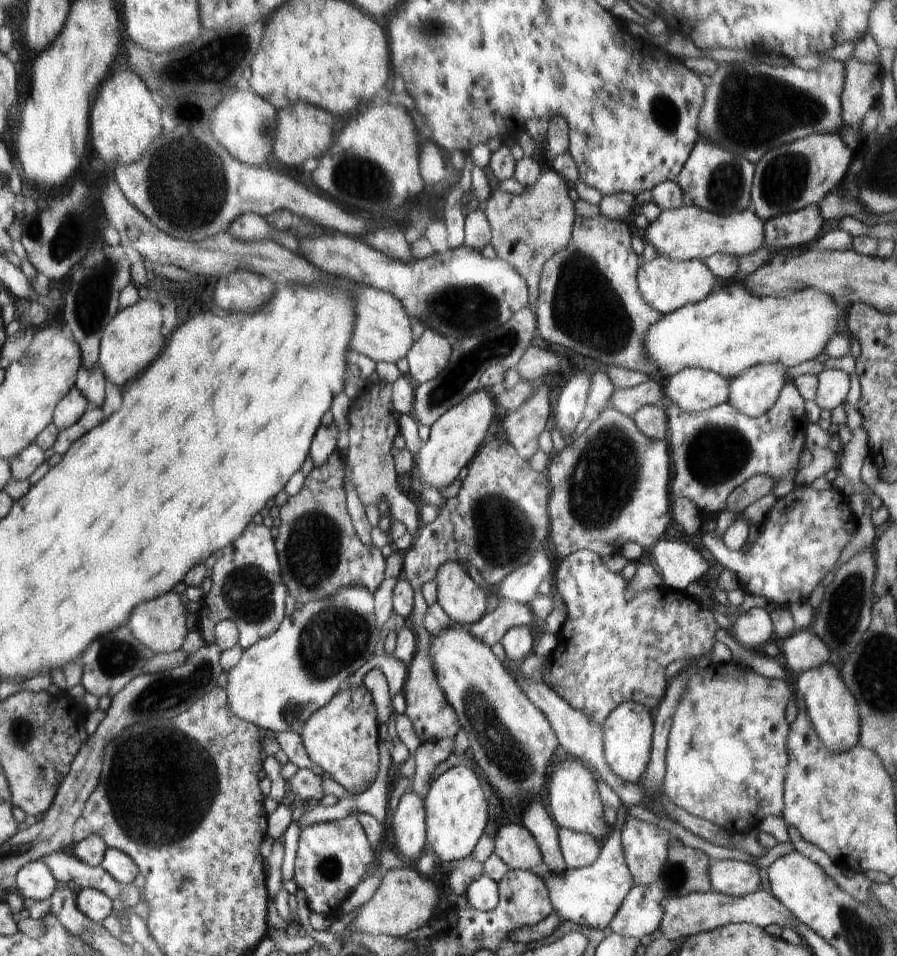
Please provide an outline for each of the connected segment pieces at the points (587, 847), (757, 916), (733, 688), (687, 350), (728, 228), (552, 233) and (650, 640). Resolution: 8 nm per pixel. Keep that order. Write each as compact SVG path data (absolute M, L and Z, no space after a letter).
M560 826L558 840L567 868L582 868L596 862L602 845L602 841L592 838L590 834L574 832Z
M764 888L741 897L717 893L710 889L705 893L690 893L680 897L660 895L659 899L660 906L664 908L664 916L658 932L666 940L683 940L688 936L710 932L730 923L752 923L763 929L769 924L778 924L782 929L786 926L795 929L796 926L802 924L796 916L792 916L780 904L774 895Z
M736 661L712 663L705 669L700 669L700 672L696 672L688 680L686 690L682 694L682 700L676 706L676 712L672 716L662 788L662 791L666 794L666 798L672 804L676 804L678 808L686 810L688 814L694 814L698 818L704 818L704 820L716 824L724 832L730 833L731 835L742 834L744 830L756 830L756 828L760 828L763 820L768 818L768 816L781 816L783 814L784 778L788 766L786 744L788 742L788 732L790 732L790 723L786 720L786 706L788 706L790 698L792 698L792 690L790 690L788 681L764 678L754 672L750 667L738 664Z
M741 279L721 283L720 288L696 304L687 304L674 312L663 315L652 324L644 338L644 348L648 356L656 362L657 378L665 380L678 374L682 368L699 368L714 371L731 380L740 376L744 370L760 364L782 364L792 368L806 360L816 359L824 352L828 341L837 334L840 322L838 304L820 290L802 290L790 298L752 296Z
M682 206L660 212L645 230L645 243L653 246L660 256L668 260L704 261L712 254L722 253L741 257L758 250L764 244L764 223L748 209L729 215L714 214L697 206Z
M550 169L542 172L538 180L524 194L492 191L484 210L490 224L491 244L497 257L520 273L529 290L529 307L536 312L542 268L551 256L568 246L576 212L568 197L566 181Z
M582 549L565 556L560 566L558 566L558 570L556 570L556 594L562 598L567 613L566 620L564 620L560 630L555 634L557 645L547 658L548 662L544 667L544 672L542 672L542 680L554 689L556 694L559 694L572 708L578 708L584 714L588 714L594 724L603 724L608 714L616 706L630 701L640 702L648 710L655 712L658 706L660 706L670 682L670 680L666 679L666 666L674 662L674 660L692 660L695 656L709 656L716 641L716 630L719 626L714 615L708 608L692 597L688 590L671 589L666 585L654 588L654 590L644 590L638 596L634 596L632 600L626 600L626 590L628 590L628 582L620 576L620 573L608 570L608 567L602 562L602 558L590 550Z

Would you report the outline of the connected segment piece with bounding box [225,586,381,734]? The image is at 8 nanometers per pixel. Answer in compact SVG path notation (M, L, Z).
M342 586L342 588L340 588L334 596L330 596L330 598L312 600L312 602L304 604L300 610L296 610L291 616L286 617L274 634L259 640L256 644L250 646L250 648L243 650L238 664L226 671L228 684L226 684L225 690L226 694L228 694L228 706L230 706L230 710L232 710L232 714L234 714L236 718L248 720L248 722L252 722L252 724L256 724L256 726L264 728L264 730L267 731L272 730L272 732L277 733L295 732L300 734L302 732L302 726L306 724L306 720L308 720L316 710L320 710L320 708L326 706L328 701L334 698L334 694L344 686L348 678L373 657L372 649L381 632L377 626L378 622L376 622L376 614L374 614L374 594L370 594L366 588L360 588L360 586Z

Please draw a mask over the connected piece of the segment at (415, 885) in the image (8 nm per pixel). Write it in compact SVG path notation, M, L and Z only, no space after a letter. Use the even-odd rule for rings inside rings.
M400 864L397 868L383 871L376 892L361 906L348 930L370 936L388 935L401 938L412 930L422 928L431 919L438 909L438 898L438 888L431 879L409 869L406 864Z

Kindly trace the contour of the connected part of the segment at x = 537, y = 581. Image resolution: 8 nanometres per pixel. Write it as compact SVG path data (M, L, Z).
M545 551L536 552L528 564L520 566L501 582L499 590L501 600L513 600L529 605L539 594L538 588L549 572L550 562Z

